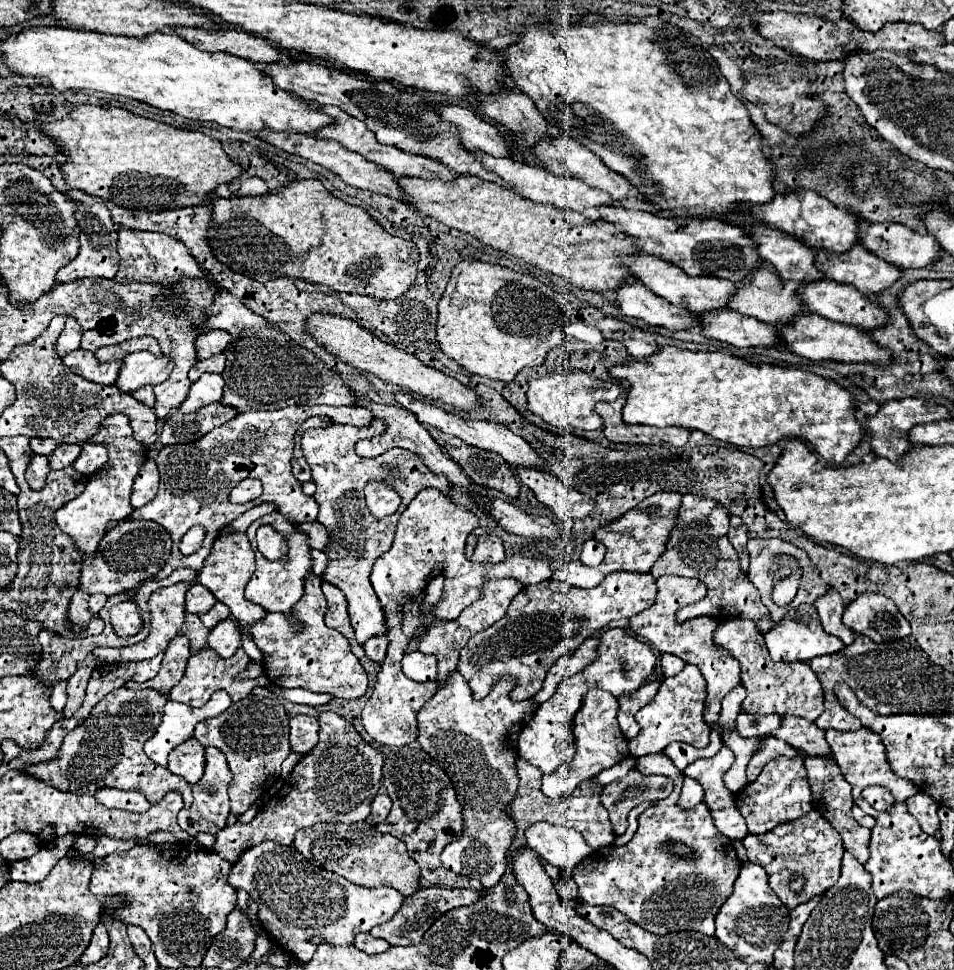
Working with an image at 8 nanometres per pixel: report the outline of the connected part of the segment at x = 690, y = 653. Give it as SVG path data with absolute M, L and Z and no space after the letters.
M664 575L656 581L658 585L658 595L656 601L650 609L642 611L640 615L630 619L630 629L648 639L648 643L652 643L660 653L672 653L676 657L680 657L684 663L696 665L706 683L708 683L708 691L706 691L706 707L704 707L704 721L716 729L718 727L718 717L720 717L720 701L722 697L732 691L738 683L740 683L740 665L736 665L734 659L730 659L730 655L724 649L718 649L712 641L712 633L718 627L718 621L712 617L694 617L694 619L686 619L682 623L676 621L676 611L682 609L688 603L696 603L700 599L704 599L706 595L706 587L704 583L700 583L700 579L684 579L684 577L676 577L676 575Z

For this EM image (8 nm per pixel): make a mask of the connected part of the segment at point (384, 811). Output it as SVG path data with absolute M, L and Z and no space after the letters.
M376 795L372 801L372 821L382 823L390 813L390 805L392 805L392 801L388 795Z

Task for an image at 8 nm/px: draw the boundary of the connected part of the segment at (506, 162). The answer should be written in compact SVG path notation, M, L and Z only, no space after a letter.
M476 151L476 157L484 163L484 167L494 171L504 181L512 183L514 191L518 195L522 195L524 199L530 199L530 201L536 201L536 203L544 203L544 205L552 205L552 207L558 207L558 209L576 209L576 211L582 211L586 207L602 207L602 205L610 207L610 205L616 205L616 201L608 193L604 193L600 189L592 189L586 183L582 183L580 179L552 175L550 171L546 171L542 167L532 167L532 165L526 165L526 163L518 163L518 161L508 159L508 157L506 159L498 159L498 157L492 157L492 155L478 153L478 151Z

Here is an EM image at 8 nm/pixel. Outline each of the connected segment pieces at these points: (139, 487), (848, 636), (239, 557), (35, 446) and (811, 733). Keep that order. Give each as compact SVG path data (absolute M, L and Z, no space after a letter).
M148 459L136 477L136 487L132 493L132 507L138 509L146 505L148 501L156 497L156 493L158 493L158 469L156 469L156 463Z
M832 589L828 591L828 595L820 601L814 603L814 607L818 609L822 627L826 633L836 635L838 639L842 639L846 645L850 645L856 639L856 633L852 633L848 627L844 627L842 623L842 613L844 613L844 603L840 599L840 595Z
M230 533L230 535L218 537L214 541L214 547L212 547L208 559L204 561L204 565L198 573L198 581L202 581L202 585L208 587L210 593L220 603L230 607L230 613L242 627L248 627L248 623L254 623L256 619L262 619L266 615L266 611L260 611L260 607L252 607L252 603L248 603L248 599L244 597L242 585L248 583L252 573L254 573L254 551L244 533Z
M34 437L34 439L30 439L30 447L32 447L32 451L34 453L38 453L38 455L50 455L54 449L56 449L56 441L54 439L40 439L40 437Z
M784 715L780 727L772 735L778 737L778 739L788 741L792 747L802 751L804 755L824 755L824 757L830 757L830 747L826 743L824 731L820 727L816 727L808 719Z

